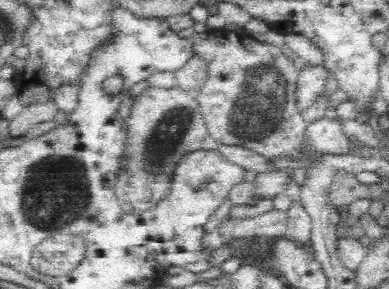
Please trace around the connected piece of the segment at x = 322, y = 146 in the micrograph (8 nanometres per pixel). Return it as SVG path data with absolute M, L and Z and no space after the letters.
M326 117L307 125L308 141L320 153L349 153L351 142L341 130L341 122Z

